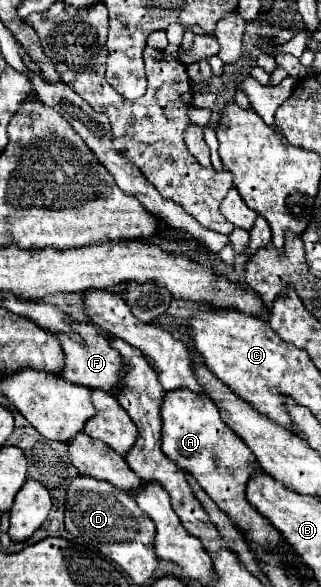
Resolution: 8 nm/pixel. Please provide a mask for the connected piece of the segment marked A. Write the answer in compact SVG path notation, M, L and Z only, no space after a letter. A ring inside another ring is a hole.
M190 389L168 391L160 405L160 415L164 455L198 481L208 497L236 523L250 543L266 545L266 549L286 549L288 543L282 535L270 527L270 521L266 521L260 513L254 513L246 501L246 477L250 477L250 469L254 469L256 461L254 455L244 449L244 443L236 439L238 435L234 435L234 431L220 419L214 401L210 401L208 395L194 393Z

